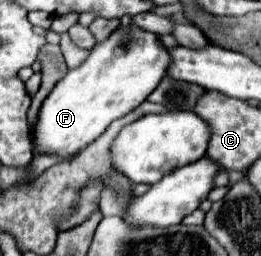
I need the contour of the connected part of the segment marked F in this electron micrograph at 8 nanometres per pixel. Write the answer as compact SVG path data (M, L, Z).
M128 26L122 30L112 32L102 44L96 44L90 50L90 56L78 66L68 70L68 74L54 86L54 90L44 100L38 120L34 122L34 128L30 130L30 142L40 154L56 154L56 156L72 156L92 144L104 130L110 126L110 122L126 116L130 110L134 110L140 102L146 100L146 96L158 86L158 82L166 74L166 64L170 64L170 56L166 56L166 48L158 42L158 36L152 32L144 32L140 28Z

